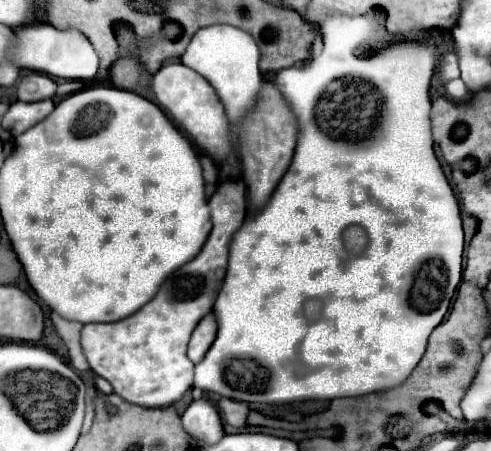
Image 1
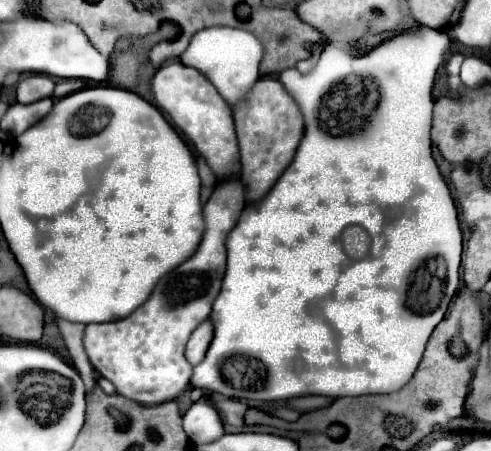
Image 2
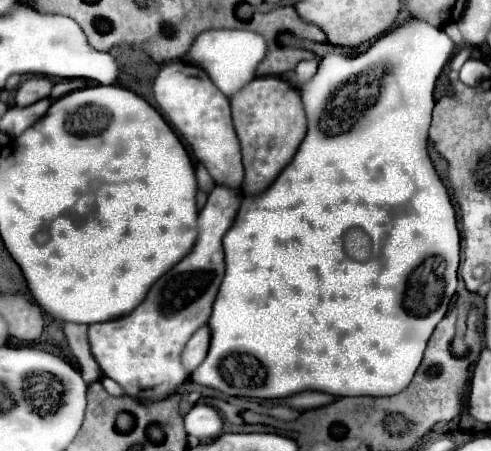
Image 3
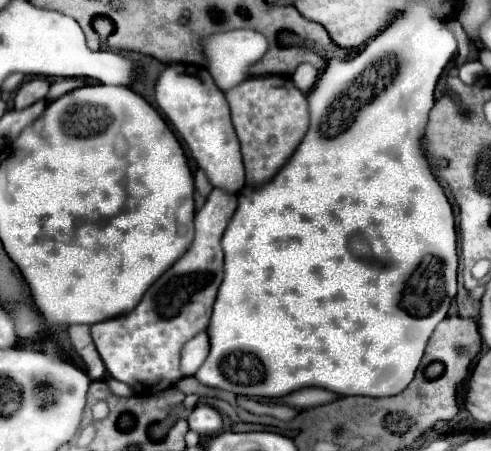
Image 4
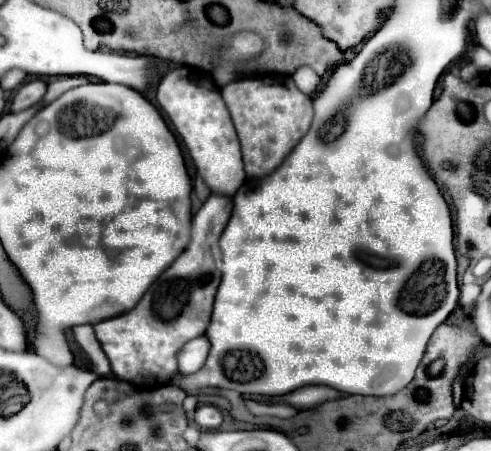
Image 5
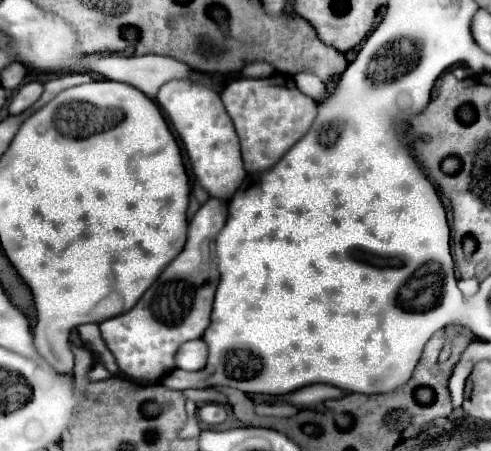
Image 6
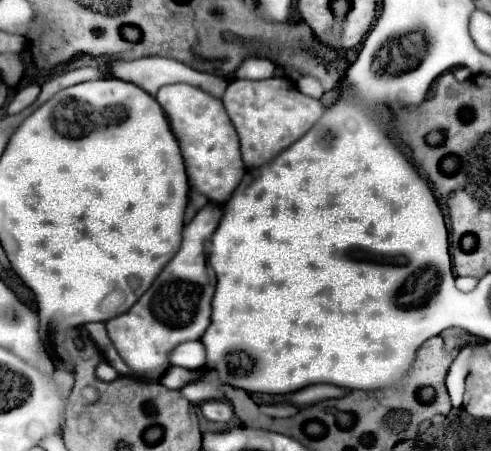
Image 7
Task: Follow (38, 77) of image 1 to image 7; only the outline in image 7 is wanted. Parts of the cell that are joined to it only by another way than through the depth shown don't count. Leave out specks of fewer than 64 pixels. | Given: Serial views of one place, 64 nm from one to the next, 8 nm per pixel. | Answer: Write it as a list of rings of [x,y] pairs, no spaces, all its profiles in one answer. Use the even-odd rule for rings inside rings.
[[[30,84],[30,86],[18,90],[16,96],[12,98],[12,102],[8,104],[6,112],[8,112],[8,114],[18,114],[18,112],[22,112],[24,108],[28,108],[28,106],[38,98],[38,94],[40,94],[40,86],[38,86],[38,84]]]

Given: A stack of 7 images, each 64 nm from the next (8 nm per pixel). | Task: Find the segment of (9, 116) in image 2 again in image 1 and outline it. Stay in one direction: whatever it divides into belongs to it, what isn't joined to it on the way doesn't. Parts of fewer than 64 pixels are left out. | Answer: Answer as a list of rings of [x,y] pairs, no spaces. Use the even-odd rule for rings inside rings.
[[[42,100],[42,102],[32,102],[32,104],[14,102],[2,120],[2,128],[18,136],[26,132],[28,128],[32,128],[34,124],[38,124],[40,120],[44,120],[52,110],[54,110],[52,100]]]

